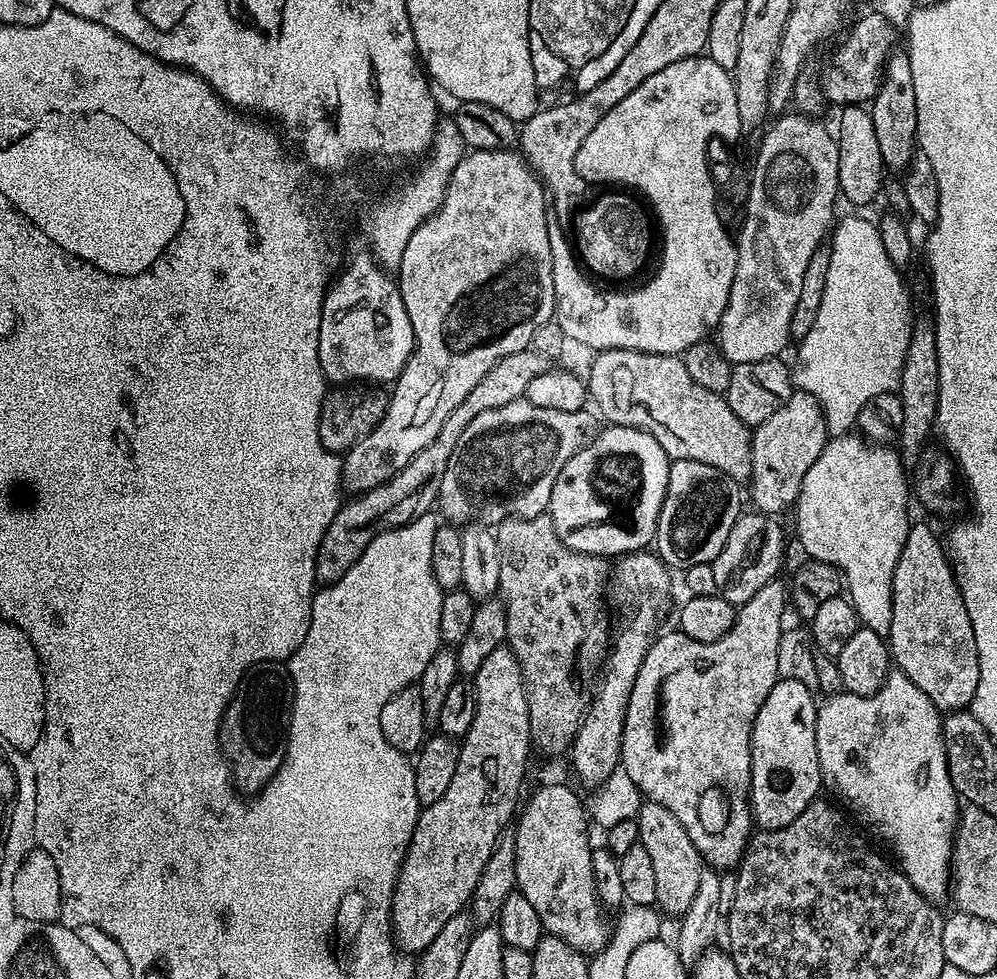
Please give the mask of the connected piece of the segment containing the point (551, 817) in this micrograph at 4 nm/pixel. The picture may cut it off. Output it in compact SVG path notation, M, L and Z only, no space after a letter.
M564 784L542 785L529 798L528 805L523 805L514 824L516 888L538 910L547 935L570 942L579 952L595 954L608 945L610 920L603 916L594 886L594 844L588 841L588 828L590 817L585 801L576 797L574 789Z

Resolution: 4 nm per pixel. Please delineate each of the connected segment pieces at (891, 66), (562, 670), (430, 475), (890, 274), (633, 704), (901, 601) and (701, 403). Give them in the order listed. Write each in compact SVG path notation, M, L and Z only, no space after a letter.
M893 51L888 61L884 63L884 76L880 79L880 89L870 101L870 113L885 169L889 173L890 171L897 174L907 172L908 163L918 151L916 142L918 102L914 98L914 70L910 70L907 51Z
M547 514L503 520L495 525L494 533L498 542L498 596L504 601L506 610L506 644L522 670L532 742L548 756L567 753L584 720L590 703L590 689L610 647L610 628L608 632L608 616L604 613L603 600L610 580L610 564L603 556L570 550L562 538L558 538L554 522Z
M531 350L504 353L504 357L497 360L494 366L490 366L487 374L482 376L469 392L464 393L463 398L454 406L454 414L450 414L446 418L446 422L440 425L438 438L434 438L430 442L430 446L419 449L416 455L411 457L407 464L402 464L397 472L393 472L390 479L384 481L382 486L353 495L356 497L349 504L348 501L341 503L336 517L330 522L326 534L322 534L322 542L318 546L317 581L323 582L325 585L335 584L338 578L342 578L342 574L346 574L346 570L350 570L350 566L354 566L354 562L358 562L358 558L364 553L366 546L378 533L386 532L389 528L401 528L403 524L408 524L414 518L433 511L440 495L442 474L446 474L446 462L450 462L450 454L454 454L454 446L458 442L458 438L462 438L462 430L466 430L466 426L470 426L470 422L474 422L474 418L478 418L478 414L482 414L482 410L506 406L506 402L521 399L526 386L530 386L530 378L538 378L538 374L547 372L549 367L550 362L545 356Z
M848 216L842 220L835 225L830 236L830 270L826 270L826 290L822 290L818 318L814 318L810 334L799 340L796 365L793 363L790 368L795 387L810 394L822 406L832 436L845 435L855 425L862 406L866 406L870 398L899 389L914 323L912 304L900 277L903 276L901 269L890 262L886 249L882 247L879 227L860 216Z
M777 578L766 582L750 602L739 605L736 613L734 626L718 642L694 642L684 632L673 630L665 631L657 635L648 648L646 658L638 670L638 678L634 678L634 690L630 690L630 706L626 706L626 722L622 730L622 750L620 751L620 767L630 774L634 786L638 786L641 797L647 798L651 803L658 806L666 806L678 822L682 822L682 830L690 834L690 842L700 851L701 861L712 870L732 870L739 865L748 849L748 842L754 832L754 821L752 818L752 805L750 797L752 794L752 727L754 718L758 718L758 710L762 710L762 702L766 702L766 694L774 690L778 679L778 642L780 633L786 627L784 621L784 604L786 608L786 584L783 579Z
M913 523L909 527L906 534L906 546L902 546L902 554L898 554L898 566L894 566L892 601L894 602L894 618L890 621L890 634L886 637L886 643L895 667L904 672L906 678L910 678L910 682L914 682L914 686L918 686L918 690L922 690L922 694L926 694L926 698L930 698L930 702L934 702L934 706L941 713L947 714L967 709L974 698L974 690L978 690L978 674L980 673L978 670L978 642L974 642L974 626L970 626L970 614L966 614L966 602L962 598L960 587L956 585L956 573L950 563L949 553L942 543L941 537L939 540L935 530L928 524Z
M606 348L597 351L593 356L596 357L593 358L588 372L586 371L588 394L591 403L593 405L596 403L595 411L601 417L604 415L609 425L641 428L643 432L649 432L658 442L658 446L662 446L669 461L706 462L706 466L714 466L727 472L738 482L751 481L752 432L749 425L742 423L738 414L730 410L727 399L721 393L698 386L698 382L690 378L690 373L680 356L663 356L625 348Z

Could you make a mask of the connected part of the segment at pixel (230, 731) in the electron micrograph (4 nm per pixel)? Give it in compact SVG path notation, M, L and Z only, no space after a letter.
M280 662L252 665L240 679L220 723L220 750L241 793L258 794L274 778L286 754L291 717L292 680L287 667Z

